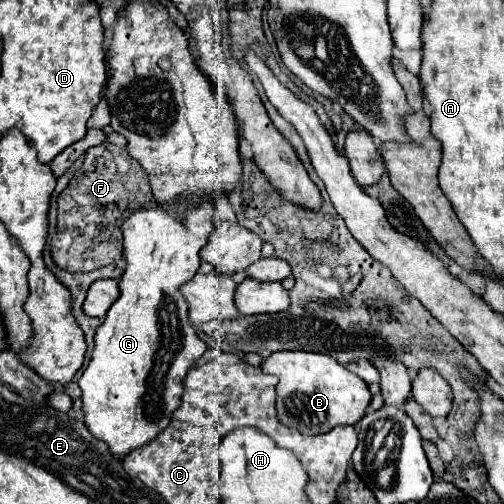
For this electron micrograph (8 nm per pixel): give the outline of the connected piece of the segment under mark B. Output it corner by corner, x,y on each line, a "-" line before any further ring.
276,351
264,359
262,371
280,379
276,385
276,409
280,421
306,435
326,433
336,425
356,425
372,399
368,385
356,373
348,371
334,357
322,353

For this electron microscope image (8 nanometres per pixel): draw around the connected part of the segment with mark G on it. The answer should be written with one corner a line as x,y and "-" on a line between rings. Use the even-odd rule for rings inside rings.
152,203
150,207
142,207
132,213
122,225
124,259
128,265
120,279
120,297
110,307
104,323
98,327
92,359
78,379
84,401
84,423
96,439
108,445
116,459
124,459
134,449
148,445
170,425
172,413
178,409
184,393
182,383
186,373
208,349
190,325
188,303
180,287
188,283
200,267
198,253
212,235
214,211
216,205
202,205
200,209
186,211
184,221
184,215
178,215
174,209

